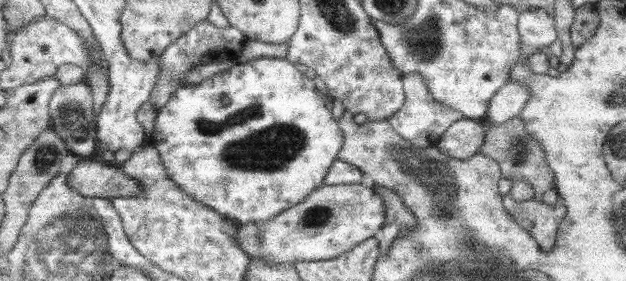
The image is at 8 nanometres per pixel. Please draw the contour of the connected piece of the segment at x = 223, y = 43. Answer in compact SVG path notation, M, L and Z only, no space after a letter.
M204 19L194 25L187 33L184 33L179 39L176 39L165 51L159 56L160 72L155 87L151 90L148 101L151 102L156 109L161 109L168 103L173 92L186 83L186 77L190 69L196 65L205 65L211 62L233 61L236 62L240 56L242 47L249 39L246 35L239 31L236 27L216 27L209 20Z

